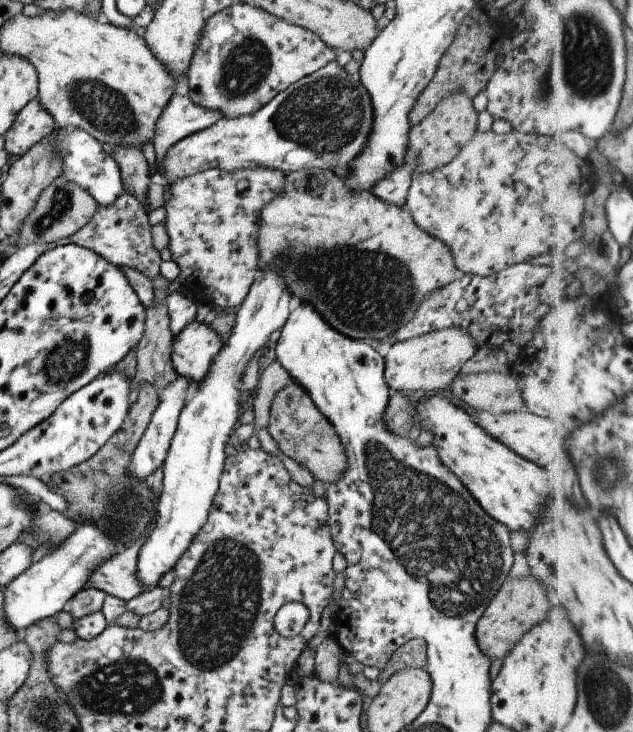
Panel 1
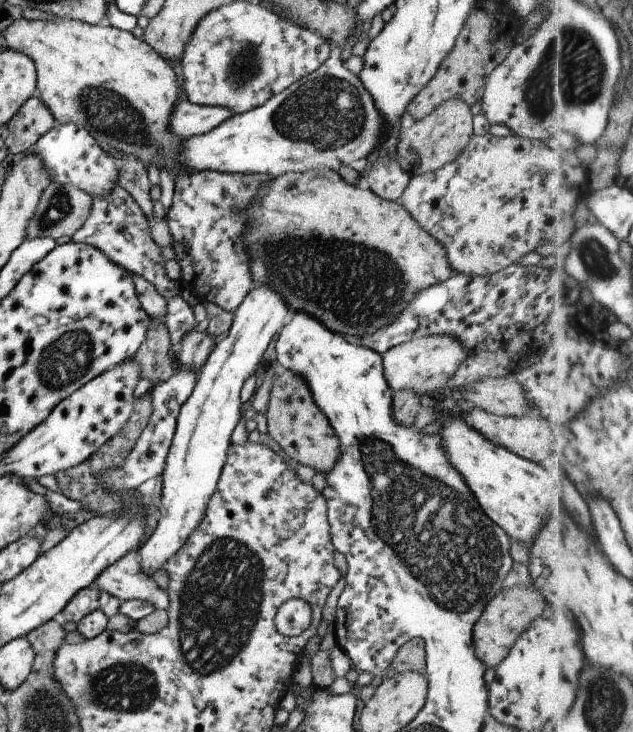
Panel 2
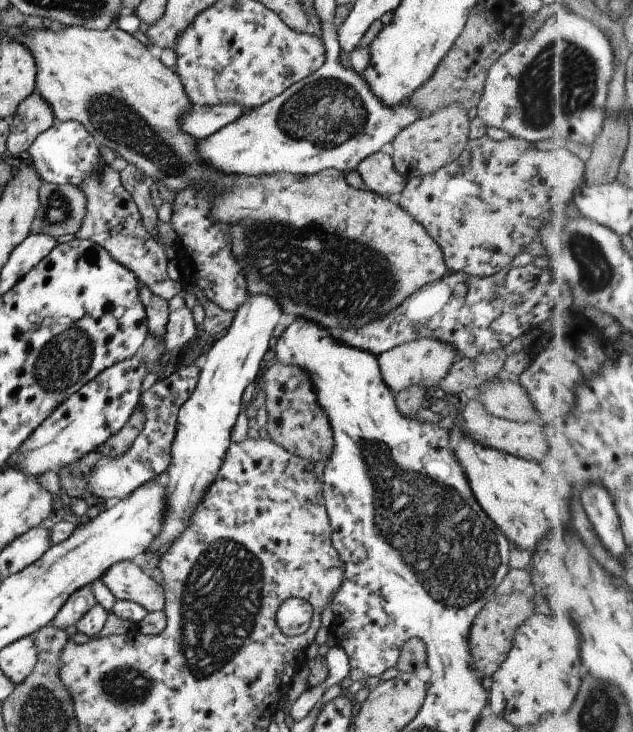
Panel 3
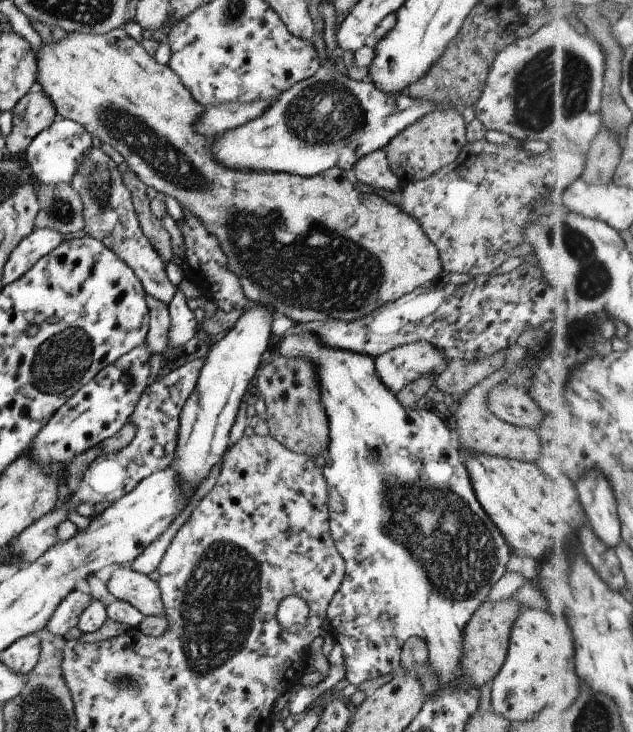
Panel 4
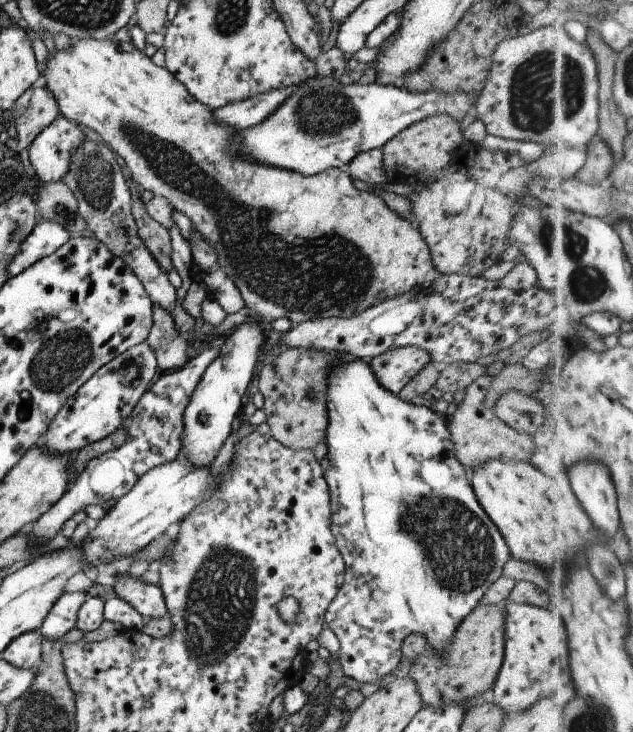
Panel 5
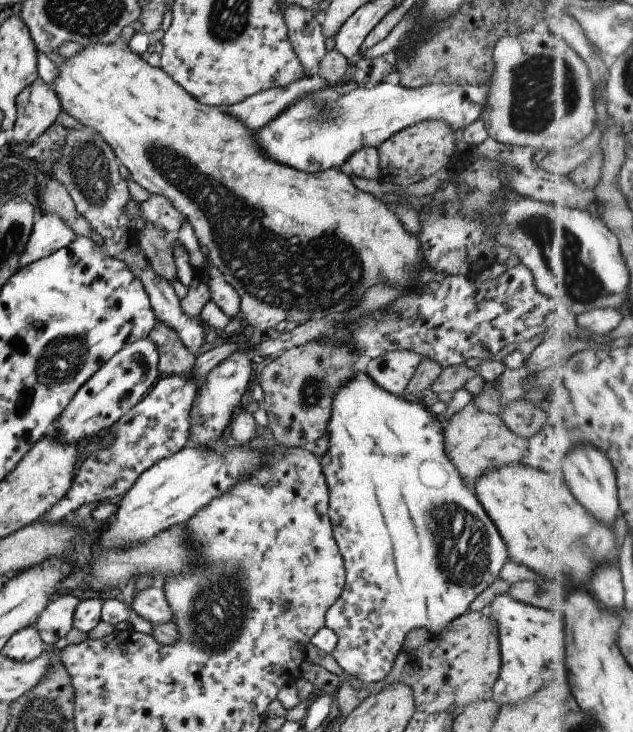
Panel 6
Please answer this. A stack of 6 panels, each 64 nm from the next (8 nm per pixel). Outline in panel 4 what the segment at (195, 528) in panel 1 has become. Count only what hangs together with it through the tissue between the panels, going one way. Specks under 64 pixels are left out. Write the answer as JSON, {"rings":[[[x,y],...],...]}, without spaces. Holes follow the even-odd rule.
{"rings":[[[248,305],[241,318],[206,354],[197,386],[187,399],[179,420],[178,445],[172,467],[183,487],[199,486],[223,454],[236,422],[240,404],[250,382],[256,376],[263,354],[270,348],[271,325],[276,316],[269,307]]]}

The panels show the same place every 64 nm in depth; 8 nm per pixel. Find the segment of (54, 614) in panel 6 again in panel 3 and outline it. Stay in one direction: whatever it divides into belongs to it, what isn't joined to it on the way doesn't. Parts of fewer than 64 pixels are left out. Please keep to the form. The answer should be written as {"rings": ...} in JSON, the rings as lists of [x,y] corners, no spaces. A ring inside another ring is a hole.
{"rings":[[[91,586],[82,587],[68,598],[68,602],[62,606],[60,612],[52,620],[52,626],[56,624],[60,630],[65,630],[68,626],[76,625],[88,610],[92,610],[96,606],[96,603]]]}

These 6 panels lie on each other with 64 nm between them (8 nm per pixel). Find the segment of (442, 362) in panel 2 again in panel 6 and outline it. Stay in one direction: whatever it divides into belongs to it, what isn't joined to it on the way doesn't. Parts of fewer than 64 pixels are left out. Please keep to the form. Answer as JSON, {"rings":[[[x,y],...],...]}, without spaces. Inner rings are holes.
{"rings":[[[394,350],[370,360],[366,371],[380,388],[400,397],[414,376],[422,356],[414,350]]]}

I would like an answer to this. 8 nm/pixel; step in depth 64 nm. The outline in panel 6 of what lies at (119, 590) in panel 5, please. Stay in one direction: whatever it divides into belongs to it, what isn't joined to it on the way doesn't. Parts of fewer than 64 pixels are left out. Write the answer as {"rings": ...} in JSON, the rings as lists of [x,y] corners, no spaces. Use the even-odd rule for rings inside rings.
{"rings":[[[157,583],[134,592],[131,609],[135,617],[142,617],[153,625],[176,620],[173,609],[168,606],[164,589]]]}

